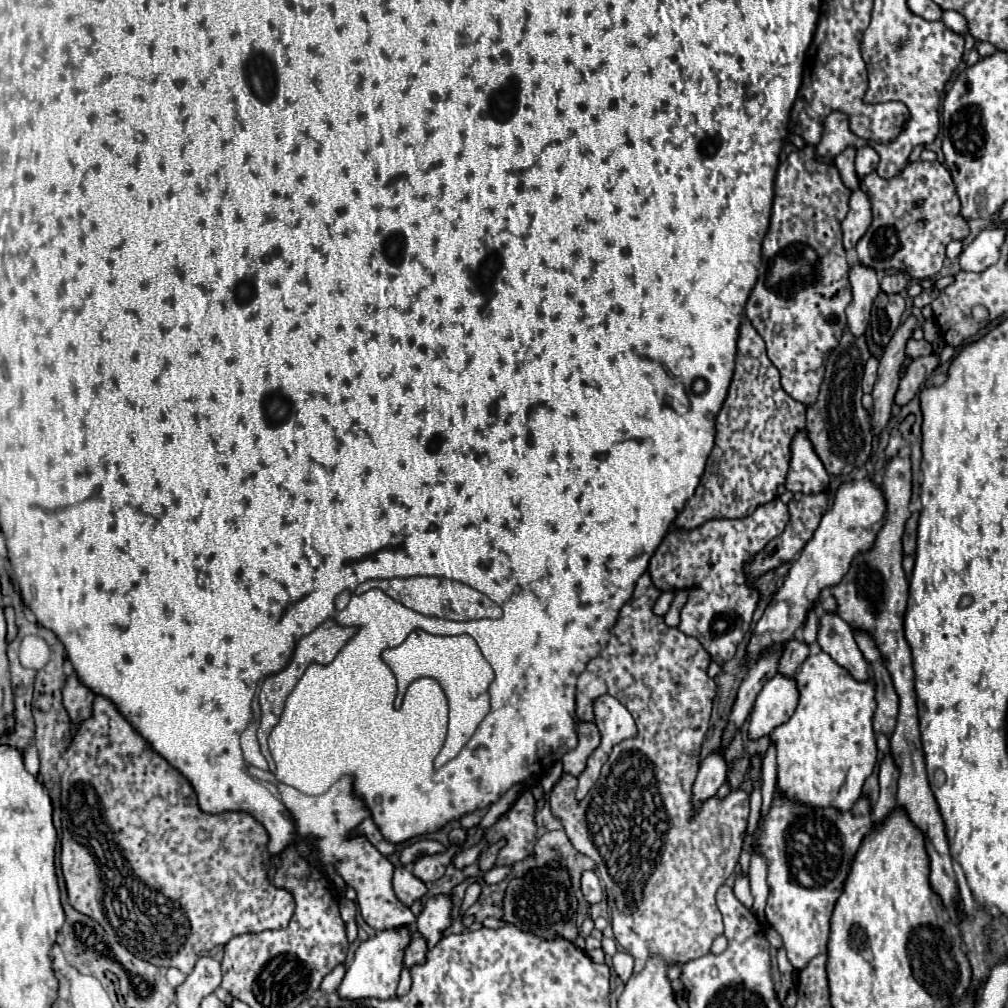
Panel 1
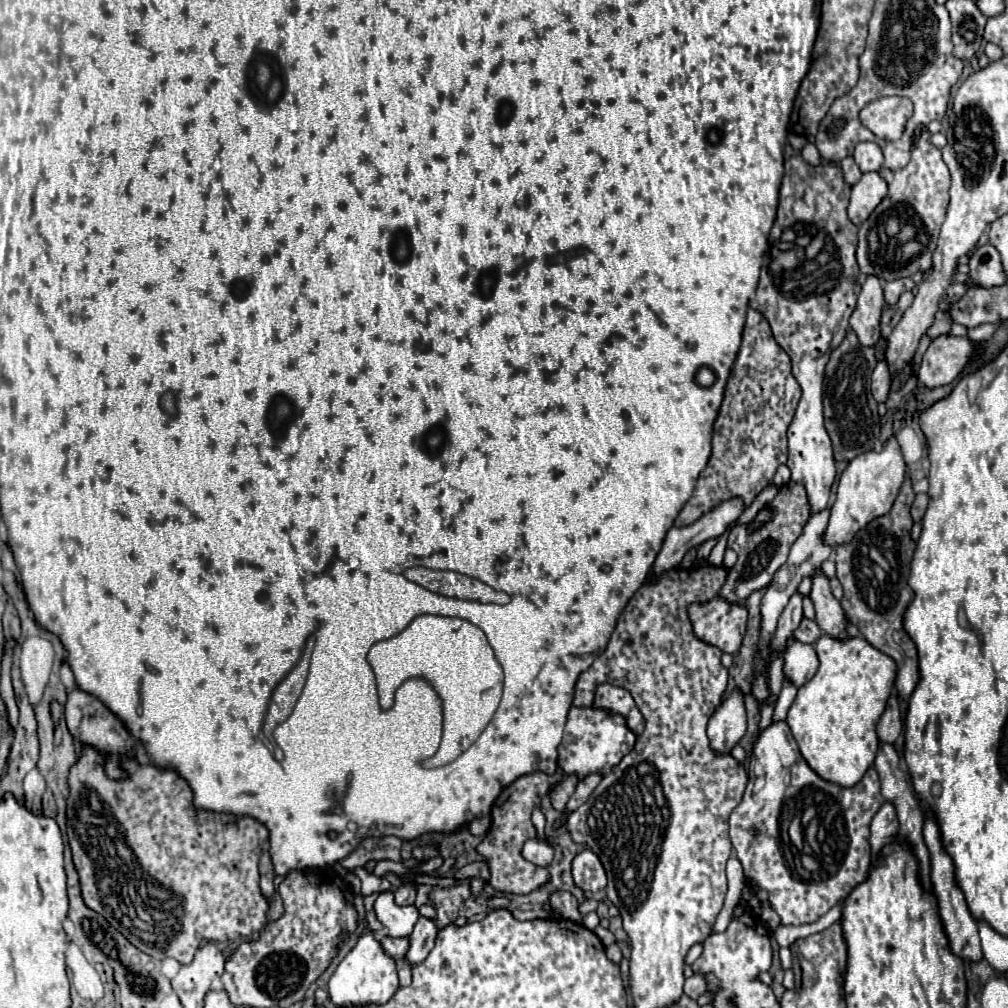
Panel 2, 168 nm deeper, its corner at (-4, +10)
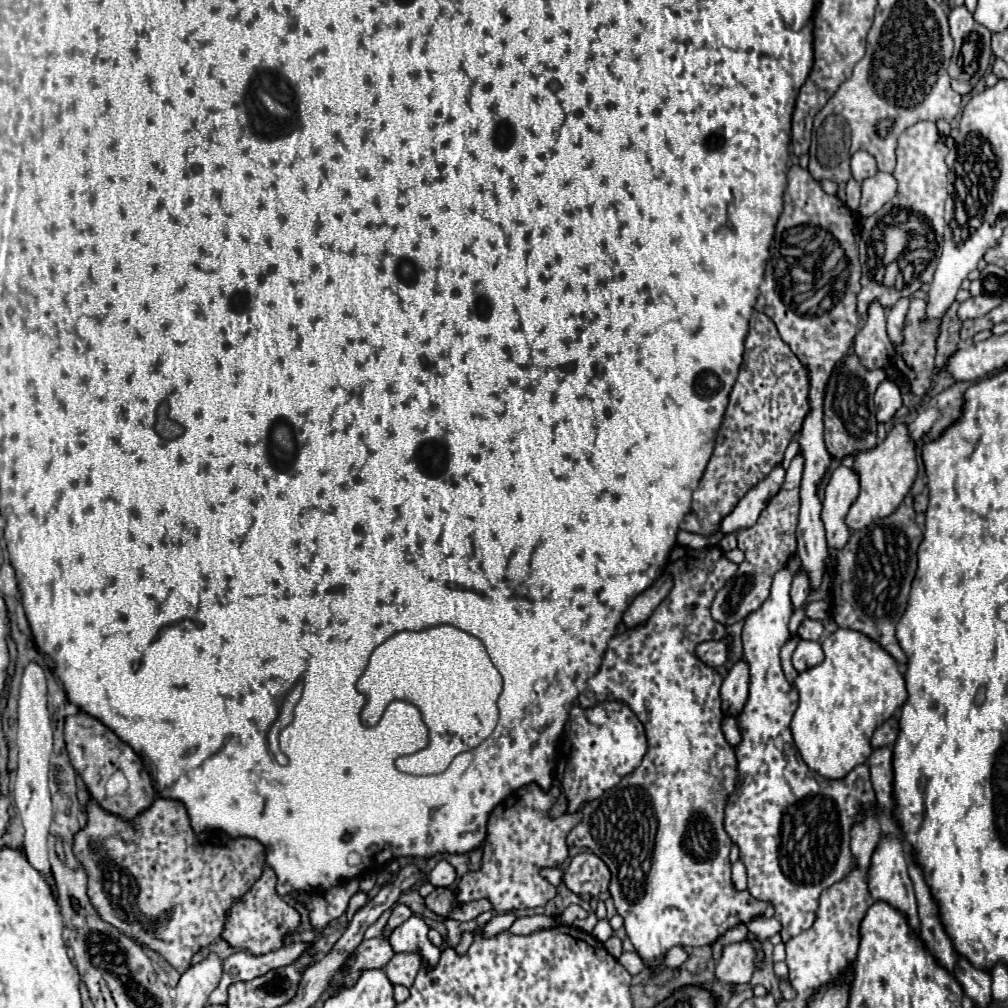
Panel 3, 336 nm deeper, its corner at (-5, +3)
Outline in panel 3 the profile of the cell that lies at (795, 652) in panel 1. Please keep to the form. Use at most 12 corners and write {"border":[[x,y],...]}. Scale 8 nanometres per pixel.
{"border":[[804,618],[798,636],[804,640],[820,640],[822,622]]}

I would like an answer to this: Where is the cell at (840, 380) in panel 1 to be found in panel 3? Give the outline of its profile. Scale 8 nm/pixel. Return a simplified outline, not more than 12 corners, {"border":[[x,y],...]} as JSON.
{"border":[[848,354],[824,396],[824,444],[840,460],[876,446],[884,370]]}

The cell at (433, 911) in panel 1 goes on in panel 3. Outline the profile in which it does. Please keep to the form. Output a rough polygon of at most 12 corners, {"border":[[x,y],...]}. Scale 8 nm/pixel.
{"border":[[394,954],[384,970],[392,984],[410,988],[420,966],[416,954]]}

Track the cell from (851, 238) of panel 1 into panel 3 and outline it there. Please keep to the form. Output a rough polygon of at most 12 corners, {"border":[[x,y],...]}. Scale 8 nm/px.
{"border":[[876,172],[862,182],[860,216],[878,212],[896,194],[896,178]]}

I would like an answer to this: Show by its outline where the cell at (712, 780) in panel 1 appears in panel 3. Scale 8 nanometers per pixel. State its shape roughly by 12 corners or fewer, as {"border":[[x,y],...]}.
{"border":[[738,660],[720,688],[724,712],[740,712],[748,700],[750,668]]}

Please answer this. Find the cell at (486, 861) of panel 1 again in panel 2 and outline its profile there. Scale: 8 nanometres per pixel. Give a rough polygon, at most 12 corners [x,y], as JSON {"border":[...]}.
{"border":[[487,861],[469,863],[451,873],[457,879],[489,879]]}

